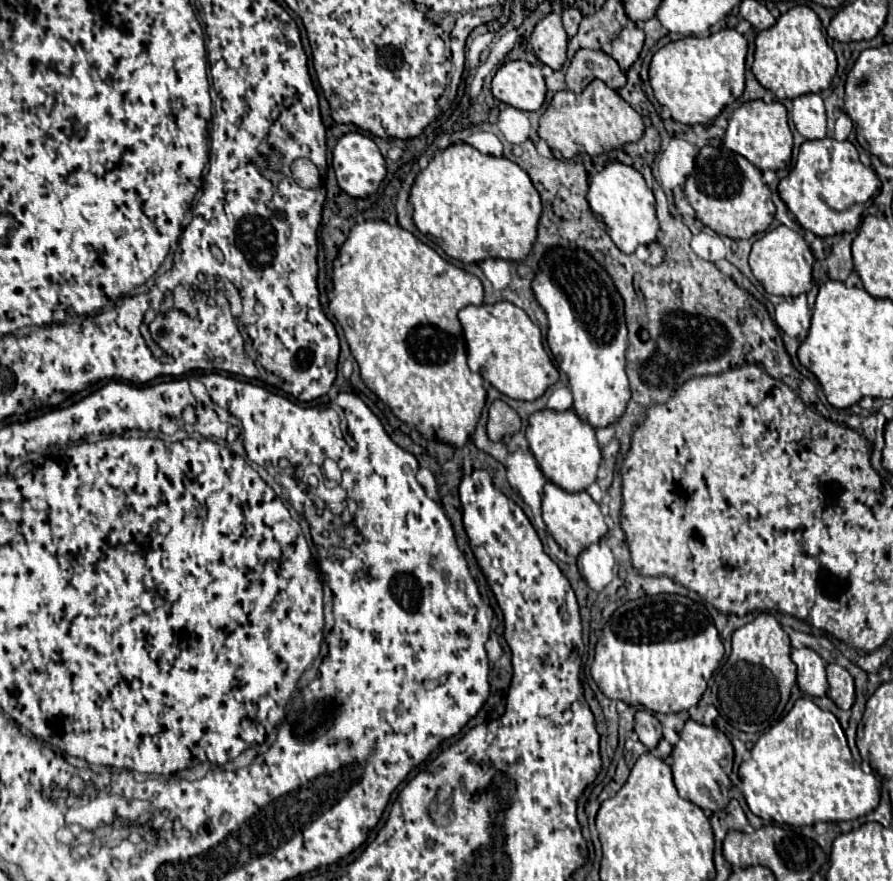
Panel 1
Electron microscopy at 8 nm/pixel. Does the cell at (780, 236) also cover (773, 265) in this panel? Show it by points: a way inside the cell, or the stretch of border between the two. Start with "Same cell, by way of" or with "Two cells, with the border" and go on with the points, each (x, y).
Same cell, by way of (779, 251)

